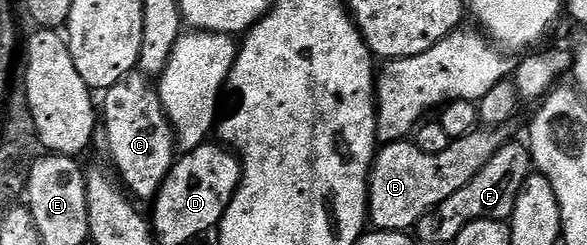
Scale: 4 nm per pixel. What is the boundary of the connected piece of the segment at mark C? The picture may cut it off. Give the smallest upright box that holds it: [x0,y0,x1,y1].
[101,71,177,202]

